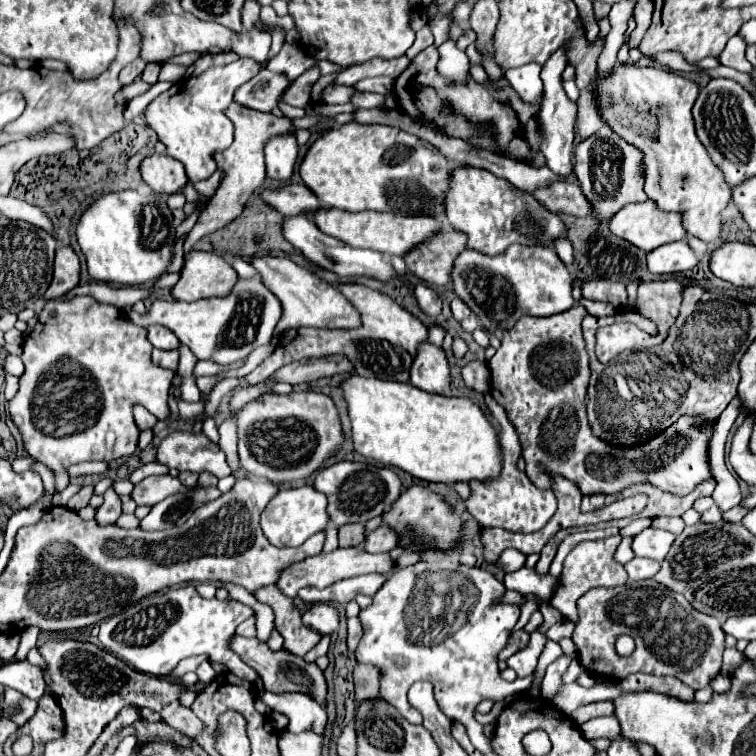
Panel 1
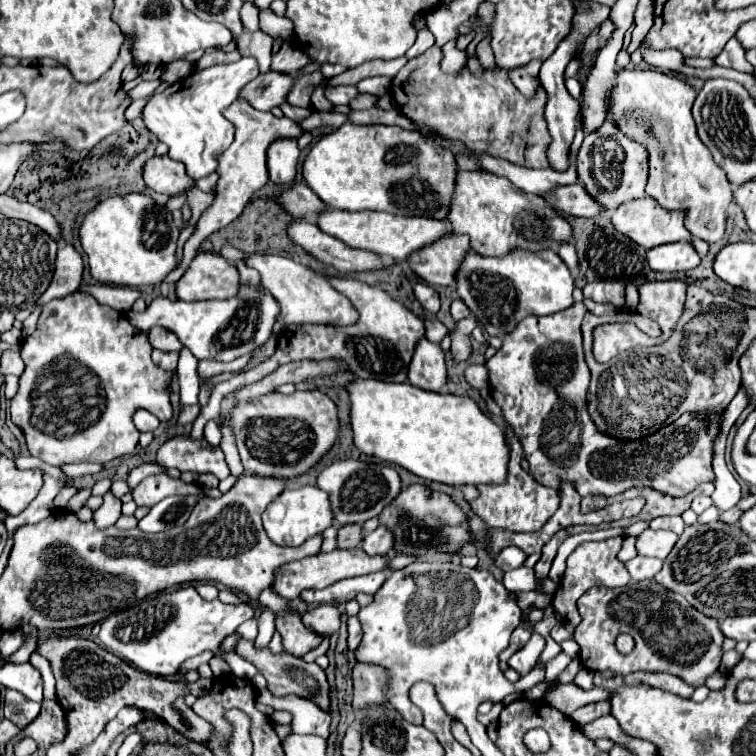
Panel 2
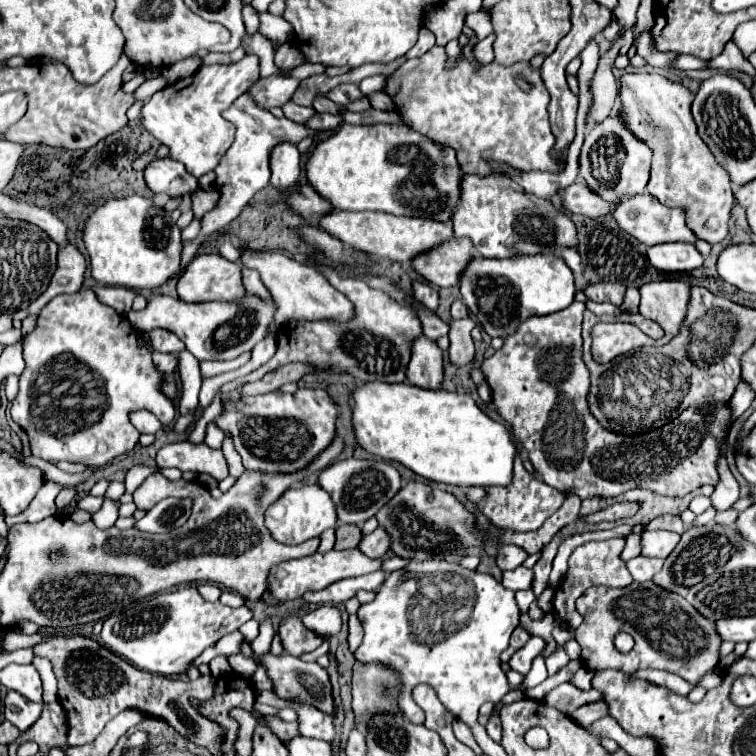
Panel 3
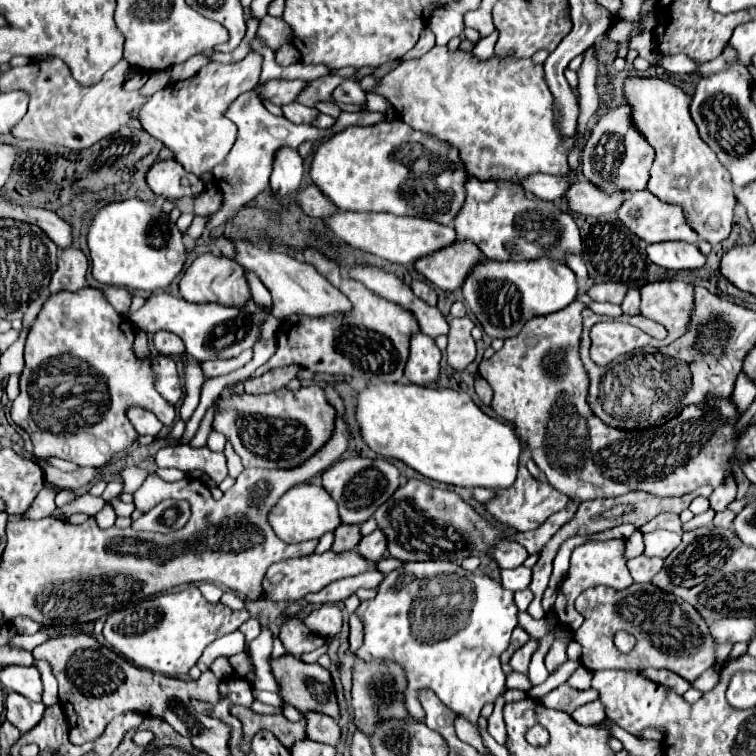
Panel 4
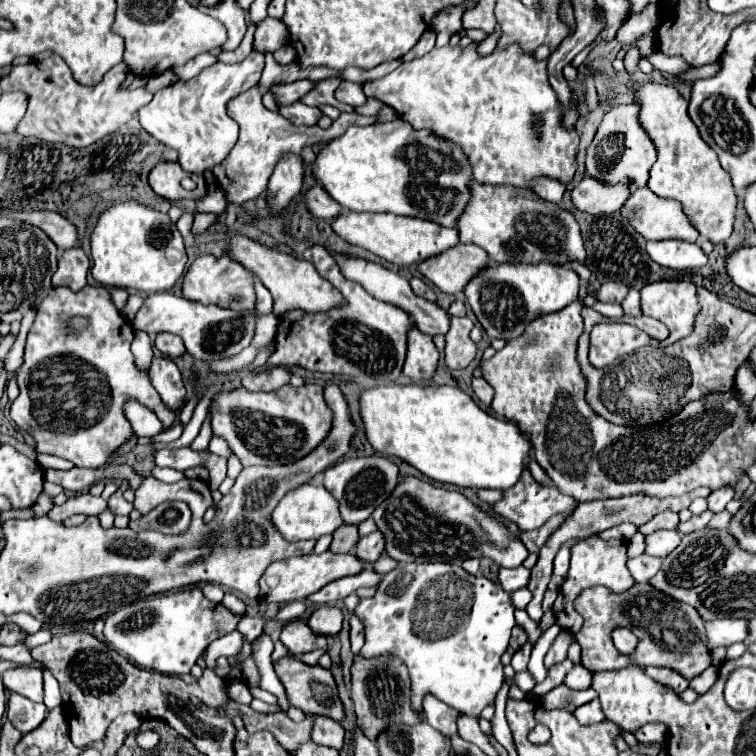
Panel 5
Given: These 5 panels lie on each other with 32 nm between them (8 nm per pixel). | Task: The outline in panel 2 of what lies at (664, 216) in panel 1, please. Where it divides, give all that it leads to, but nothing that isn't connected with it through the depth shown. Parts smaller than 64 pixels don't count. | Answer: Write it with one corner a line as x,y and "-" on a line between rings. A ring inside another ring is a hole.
646,196
644,200
626,202
618,210
614,210
612,212
612,226
614,226
616,232
620,232
622,236
628,236
632,242
644,246
646,250
650,250
654,246
668,244
668,242
690,240
690,232
684,228
684,212
682,210
676,210
676,212
664,210
650,196

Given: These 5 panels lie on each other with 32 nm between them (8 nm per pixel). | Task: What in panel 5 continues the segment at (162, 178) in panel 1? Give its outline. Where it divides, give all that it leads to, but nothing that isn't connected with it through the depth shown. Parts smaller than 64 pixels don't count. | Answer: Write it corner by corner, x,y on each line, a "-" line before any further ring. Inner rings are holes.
158,162
152,172
148,174
148,182
152,186
152,190
166,198
166,200
182,200
182,198
192,198
192,200
198,200
206,194
206,182
202,176
194,176
194,174
188,174
180,168
178,162
-
188,176
196,182
196,188
194,190
184,190
180,186
182,178

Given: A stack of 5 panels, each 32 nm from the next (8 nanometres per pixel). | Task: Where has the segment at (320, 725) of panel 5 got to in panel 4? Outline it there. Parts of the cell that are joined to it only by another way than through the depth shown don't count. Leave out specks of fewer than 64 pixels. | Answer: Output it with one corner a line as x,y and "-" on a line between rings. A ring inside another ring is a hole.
302,712
302,720
306,722
306,736
310,740
320,740
330,746
336,746
340,738
340,730
334,718
324,716
322,712

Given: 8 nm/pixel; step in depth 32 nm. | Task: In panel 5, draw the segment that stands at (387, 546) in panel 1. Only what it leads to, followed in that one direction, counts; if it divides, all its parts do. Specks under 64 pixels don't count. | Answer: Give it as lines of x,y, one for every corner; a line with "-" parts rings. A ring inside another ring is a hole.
380,530
364,536
356,544
356,556
364,562
376,562
384,554
384,536

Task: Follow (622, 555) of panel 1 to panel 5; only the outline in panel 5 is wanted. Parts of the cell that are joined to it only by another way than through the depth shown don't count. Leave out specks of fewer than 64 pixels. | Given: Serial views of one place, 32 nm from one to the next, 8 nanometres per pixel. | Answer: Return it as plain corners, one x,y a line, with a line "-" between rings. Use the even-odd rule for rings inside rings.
636,532
630,540
628,540
628,558
640,556
644,554
644,536
640,532

